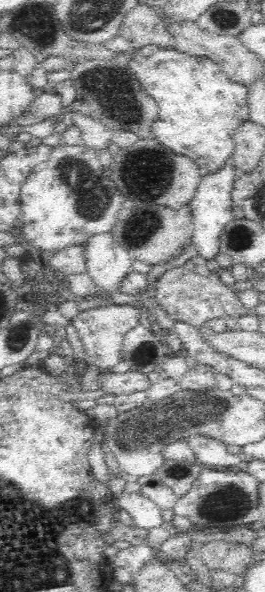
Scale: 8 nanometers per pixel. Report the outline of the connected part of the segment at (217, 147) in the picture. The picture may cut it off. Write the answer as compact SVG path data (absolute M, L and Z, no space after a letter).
M147 45L136 50L127 70L141 83L142 89L157 102L159 119L152 124L152 137L171 151L191 157L197 165L219 173L227 159L233 155L233 131L248 121L248 90L245 86L233 84L223 69L205 57L189 56L177 49L169 51L156 45Z

